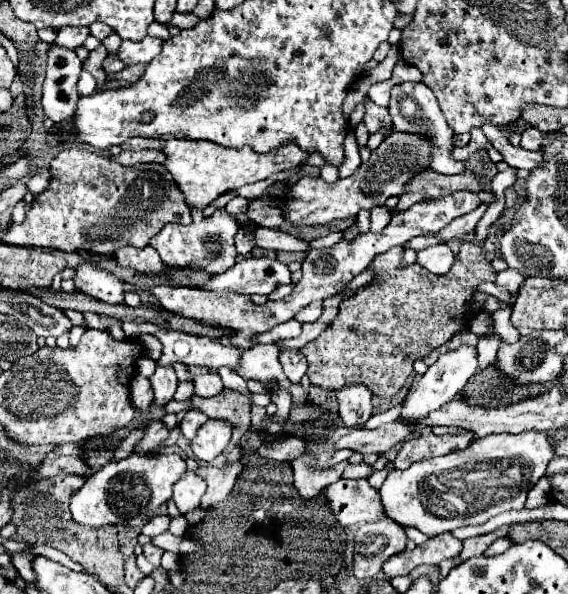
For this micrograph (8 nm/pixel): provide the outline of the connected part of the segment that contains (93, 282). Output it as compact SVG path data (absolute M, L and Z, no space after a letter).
M83 261L83 265L79 265L75 275L75 287L81 293L87 293L103 303L111 303L111 305L125 303L123 283L113 275L109 275L107 271L95 267L91 261Z

